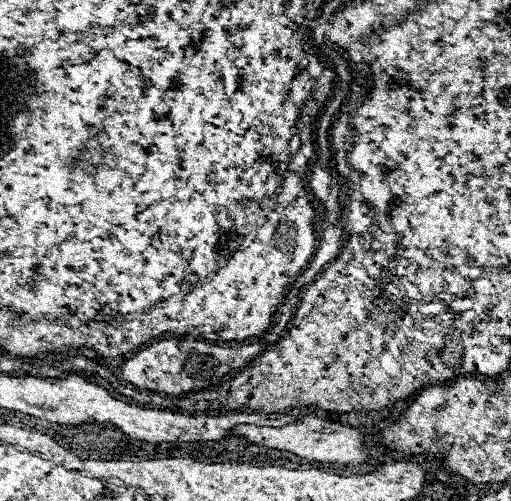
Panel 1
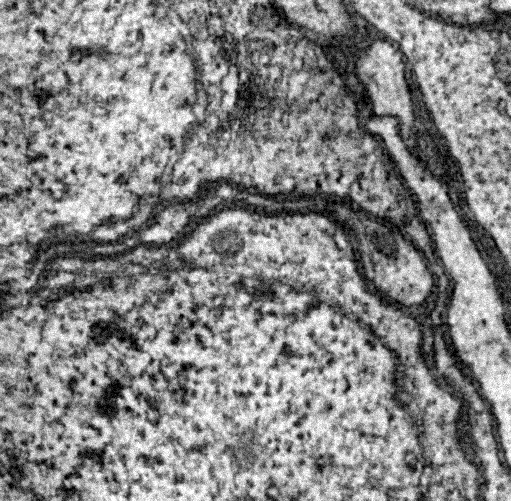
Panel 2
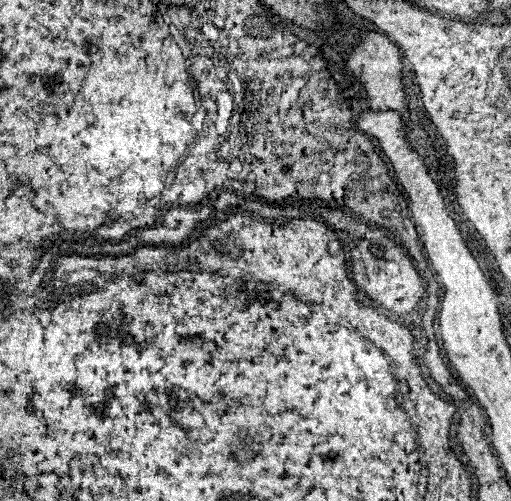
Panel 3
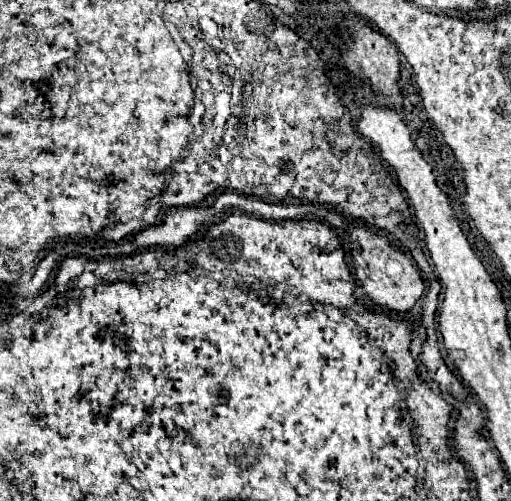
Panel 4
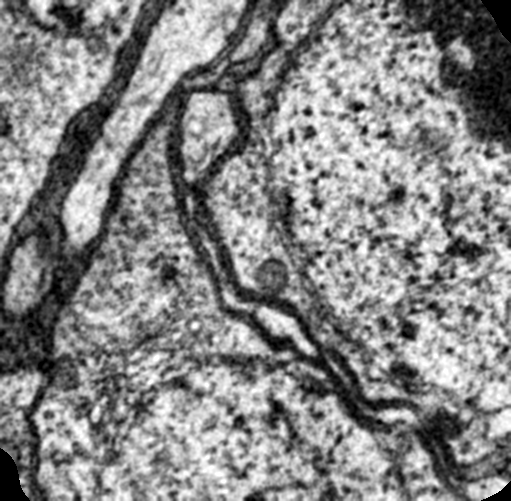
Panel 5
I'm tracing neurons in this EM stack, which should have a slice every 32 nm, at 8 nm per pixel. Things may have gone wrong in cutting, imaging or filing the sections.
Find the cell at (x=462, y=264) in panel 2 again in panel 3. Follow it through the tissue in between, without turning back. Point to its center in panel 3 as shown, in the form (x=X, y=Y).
(x=471, y=324)

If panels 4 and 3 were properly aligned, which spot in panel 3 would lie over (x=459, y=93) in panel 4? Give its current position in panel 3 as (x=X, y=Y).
(x=457, y=89)

